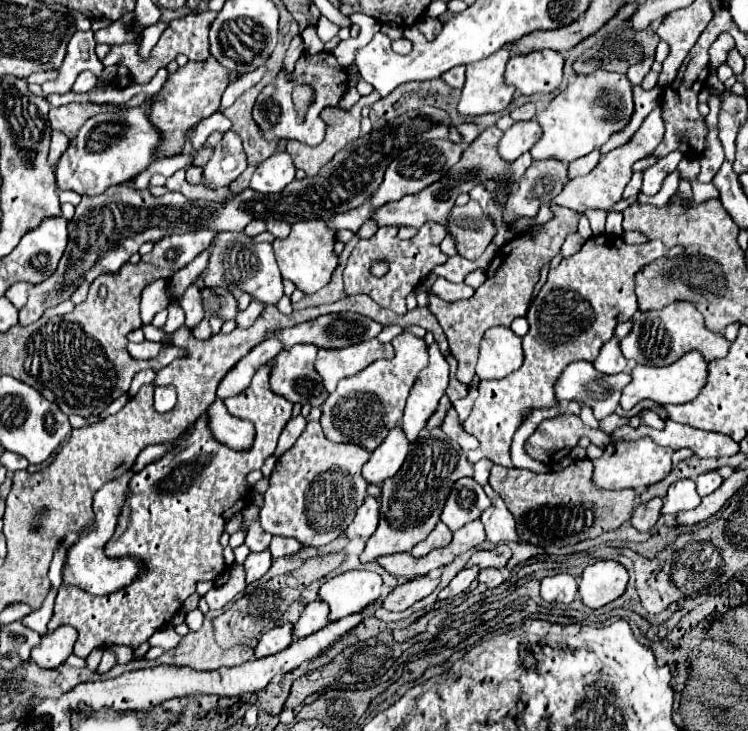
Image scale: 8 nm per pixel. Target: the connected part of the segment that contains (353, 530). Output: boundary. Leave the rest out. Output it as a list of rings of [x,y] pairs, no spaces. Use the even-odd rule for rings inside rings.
[[[367,496],[365,502],[361,504],[361,508],[357,510],[355,520],[347,526],[345,534],[347,538],[355,538],[355,536],[365,536],[369,538],[379,522],[379,498]]]

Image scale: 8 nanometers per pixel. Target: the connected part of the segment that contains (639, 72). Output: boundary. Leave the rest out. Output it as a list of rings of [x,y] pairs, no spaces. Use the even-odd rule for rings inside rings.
[[[645,58],[645,60],[641,60],[639,64],[631,66],[629,72],[627,72],[627,78],[631,80],[631,84],[641,84],[643,78],[649,74],[651,64],[653,64],[653,58]]]

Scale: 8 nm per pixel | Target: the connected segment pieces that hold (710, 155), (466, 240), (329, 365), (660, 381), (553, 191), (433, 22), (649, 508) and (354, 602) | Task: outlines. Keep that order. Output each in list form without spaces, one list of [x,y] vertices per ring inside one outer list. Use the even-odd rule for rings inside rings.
[[[711,90],[711,100],[708,101],[710,108],[709,114],[705,117],[705,122],[708,128],[707,133],[707,148],[703,150],[703,154],[699,156],[699,164],[701,170],[697,174],[697,182],[711,182],[713,176],[719,171],[724,160],[724,152],[721,142],[718,139],[718,116],[720,112],[720,100],[717,98],[719,92]]]
[[[471,200],[451,210],[447,230],[457,238],[459,254],[469,260],[477,260],[495,234],[493,222],[483,214],[481,206]]]
[[[377,338],[371,342],[359,342],[359,346],[347,346],[343,350],[319,350],[315,370],[319,370],[325,390],[333,392],[341,378],[359,374],[379,358],[391,358],[395,354],[391,344],[381,344]]]
[[[691,350],[683,358],[679,358],[677,362],[673,362],[669,366],[663,366],[663,368],[635,366],[633,372],[631,372],[633,380],[623,390],[621,406],[625,410],[629,410],[643,398],[651,398],[651,400],[655,400],[659,404],[685,404],[685,402],[691,402],[691,400],[695,400],[699,396],[699,392],[707,384],[707,374],[709,374],[707,366],[709,366],[709,362],[705,360],[705,356],[699,350]]]
[[[555,158],[535,160],[527,172],[519,178],[517,186],[509,194],[505,222],[517,216],[535,216],[539,204],[549,204],[569,182],[567,164]]]
[[[423,16],[423,18],[419,18],[419,22],[415,24],[419,30],[421,30],[421,34],[427,38],[427,40],[433,40],[437,34],[439,34],[439,30],[441,30],[441,22],[437,20],[437,18],[431,18],[431,16]]]
[[[653,498],[653,500],[649,500],[649,502],[643,502],[643,504],[635,510],[635,514],[633,514],[633,518],[631,518],[631,524],[633,524],[639,532],[649,532],[649,530],[655,526],[655,522],[659,520],[659,516],[661,516],[661,508],[663,508],[663,500],[661,500],[661,498]]]
[[[349,570],[327,580],[321,586],[319,596],[329,604],[333,622],[343,616],[361,612],[367,604],[381,598],[381,588],[383,578],[379,574],[367,570]]]

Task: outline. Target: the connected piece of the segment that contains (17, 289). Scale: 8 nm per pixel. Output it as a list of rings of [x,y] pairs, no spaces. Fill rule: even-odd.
[[[17,282],[15,286],[11,286],[11,290],[5,294],[17,308],[23,308],[28,299],[28,291],[34,285],[27,282]]]

